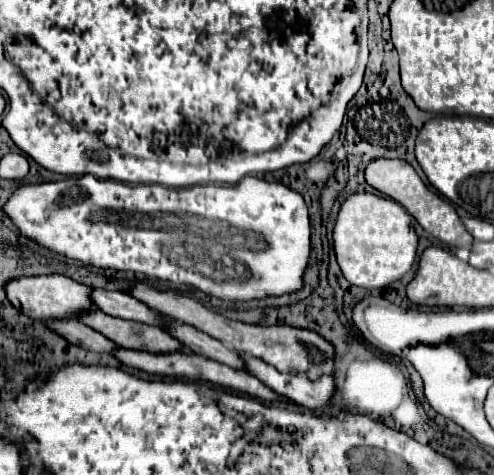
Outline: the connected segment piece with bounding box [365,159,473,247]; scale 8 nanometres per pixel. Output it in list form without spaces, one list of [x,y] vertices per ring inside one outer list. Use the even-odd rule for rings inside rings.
[[[375,159],[365,169],[365,181],[371,187],[375,187],[377,191],[381,191],[387,197],[395,199],[397,203],[401,203],[409,211],[409,215],[415,217],[417,223],[429,235],[437,237],[441,243],[451,245],[451,247],[461,247],[461,245],[473,243],[473,237],[463,227],[459,215],[455,213],[455,207],[441,195],[435,195],[433,191],[429,191],[407,161],[403,161],[403,159]]]

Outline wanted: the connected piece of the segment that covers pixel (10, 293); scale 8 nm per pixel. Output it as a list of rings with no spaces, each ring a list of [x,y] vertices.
[[[39,275],[39,277],[17,277],[5,283],[5,295],[15,309],[25,313],[31,319],[49,319],[49,317],[71,317],[71,313],[93,309],[91,299],[87,297],[87,285],[81,285],[65,275]]]

